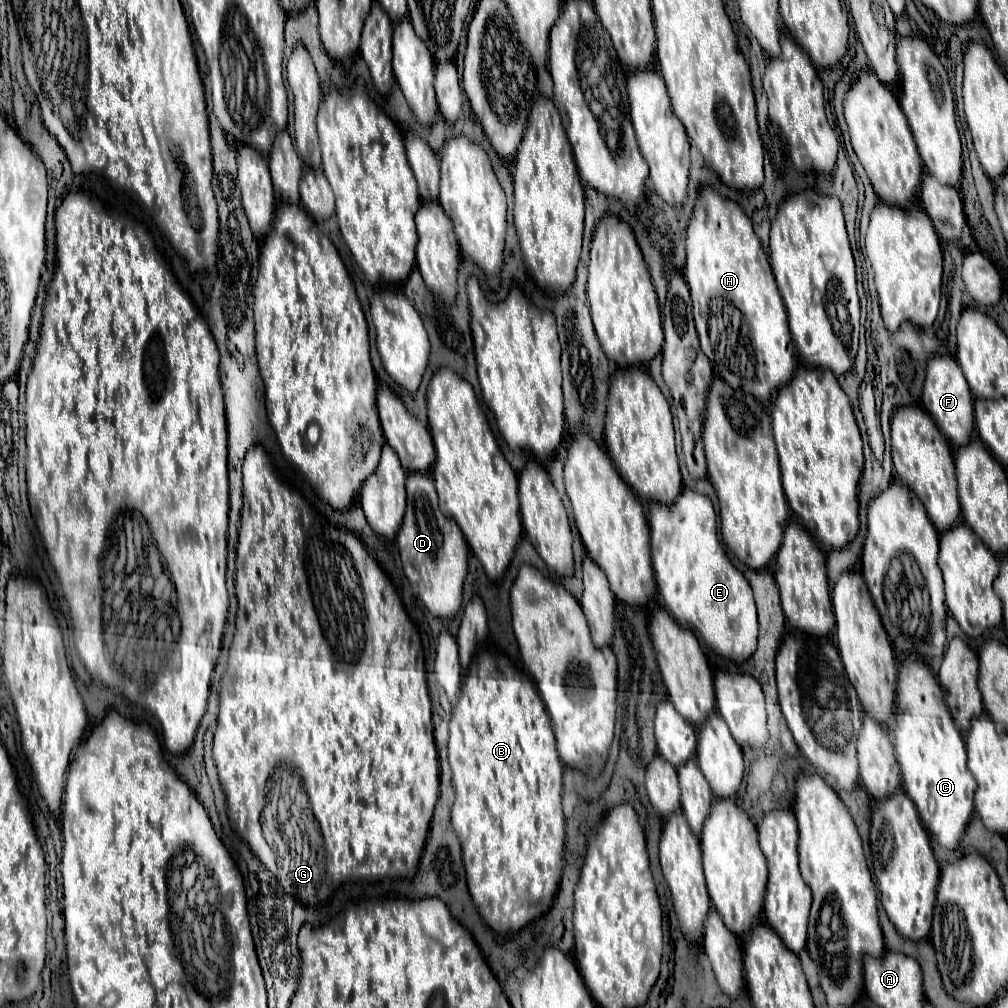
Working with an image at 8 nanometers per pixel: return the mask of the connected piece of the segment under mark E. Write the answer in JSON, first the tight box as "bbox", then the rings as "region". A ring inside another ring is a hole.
{"bbox":[649,489,757,663],"region":[[[683,489],[677,499],[677,505],[651,505],[649,511],[649,527],[651,527],[651,555],[655,567],[655,579],[659,595],[663,597],[665,609],[677,623],[691,625],[703,637],[705,645],[711,647],[717,655],[727,657],[735,663],[745,661],[753,655],[757,647],[757,613],[755,613],[755,599],[747,579],[733,567],[729,557],[725,555],[723,545],[717,537],[717,517],[709,497],[693,491]]]}

